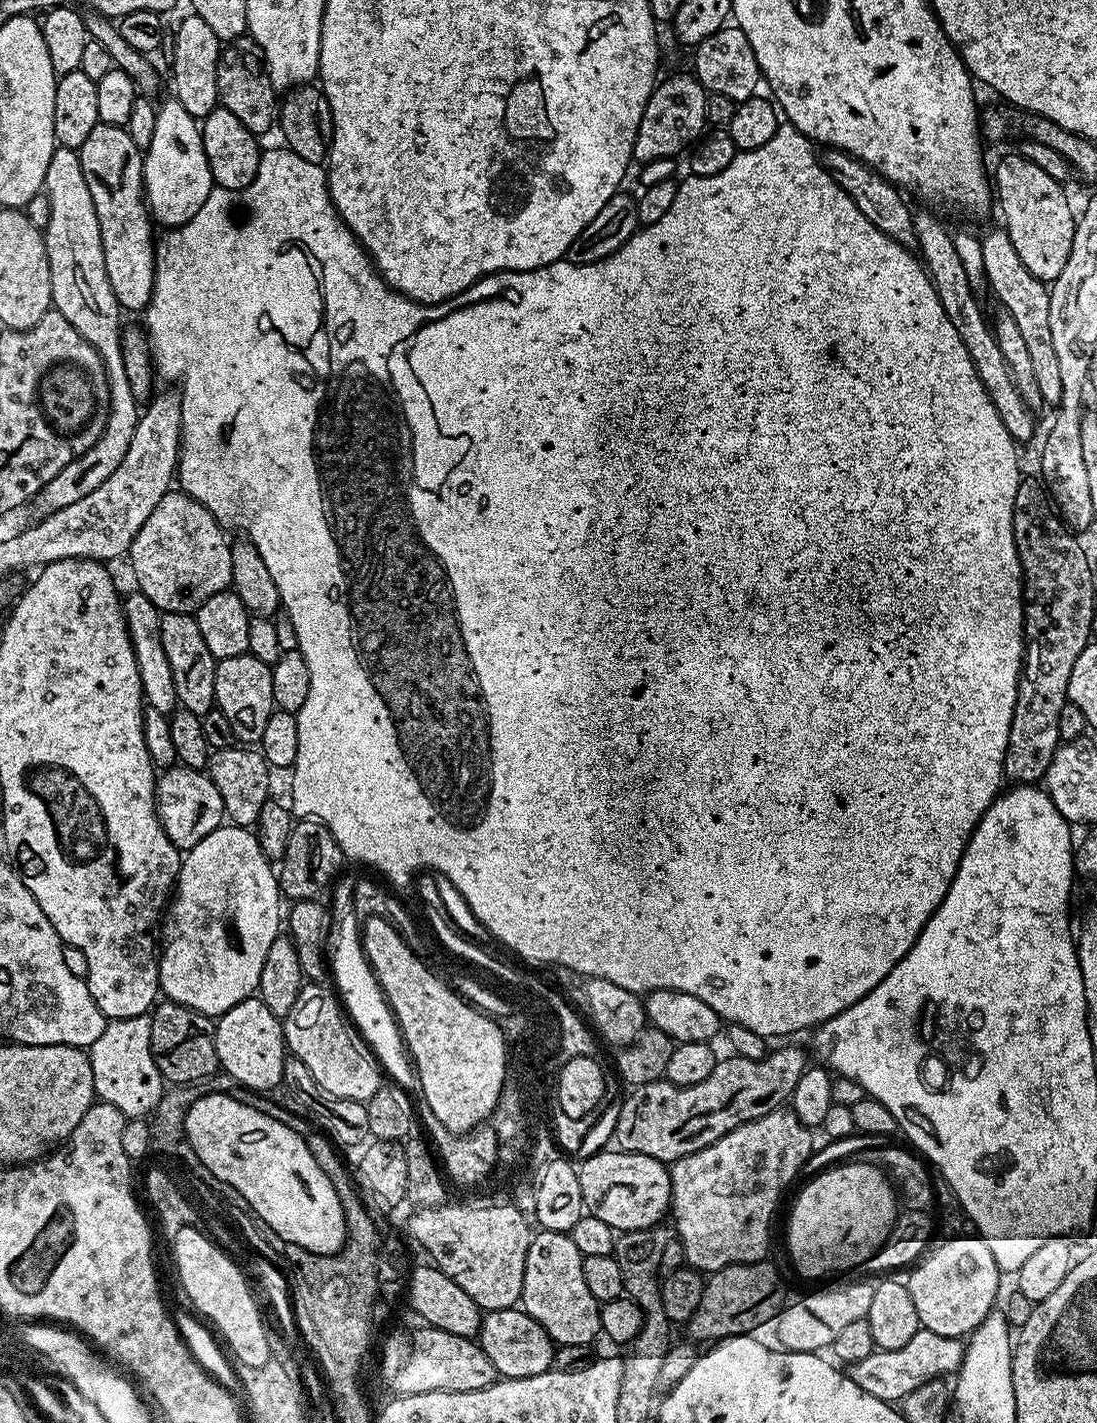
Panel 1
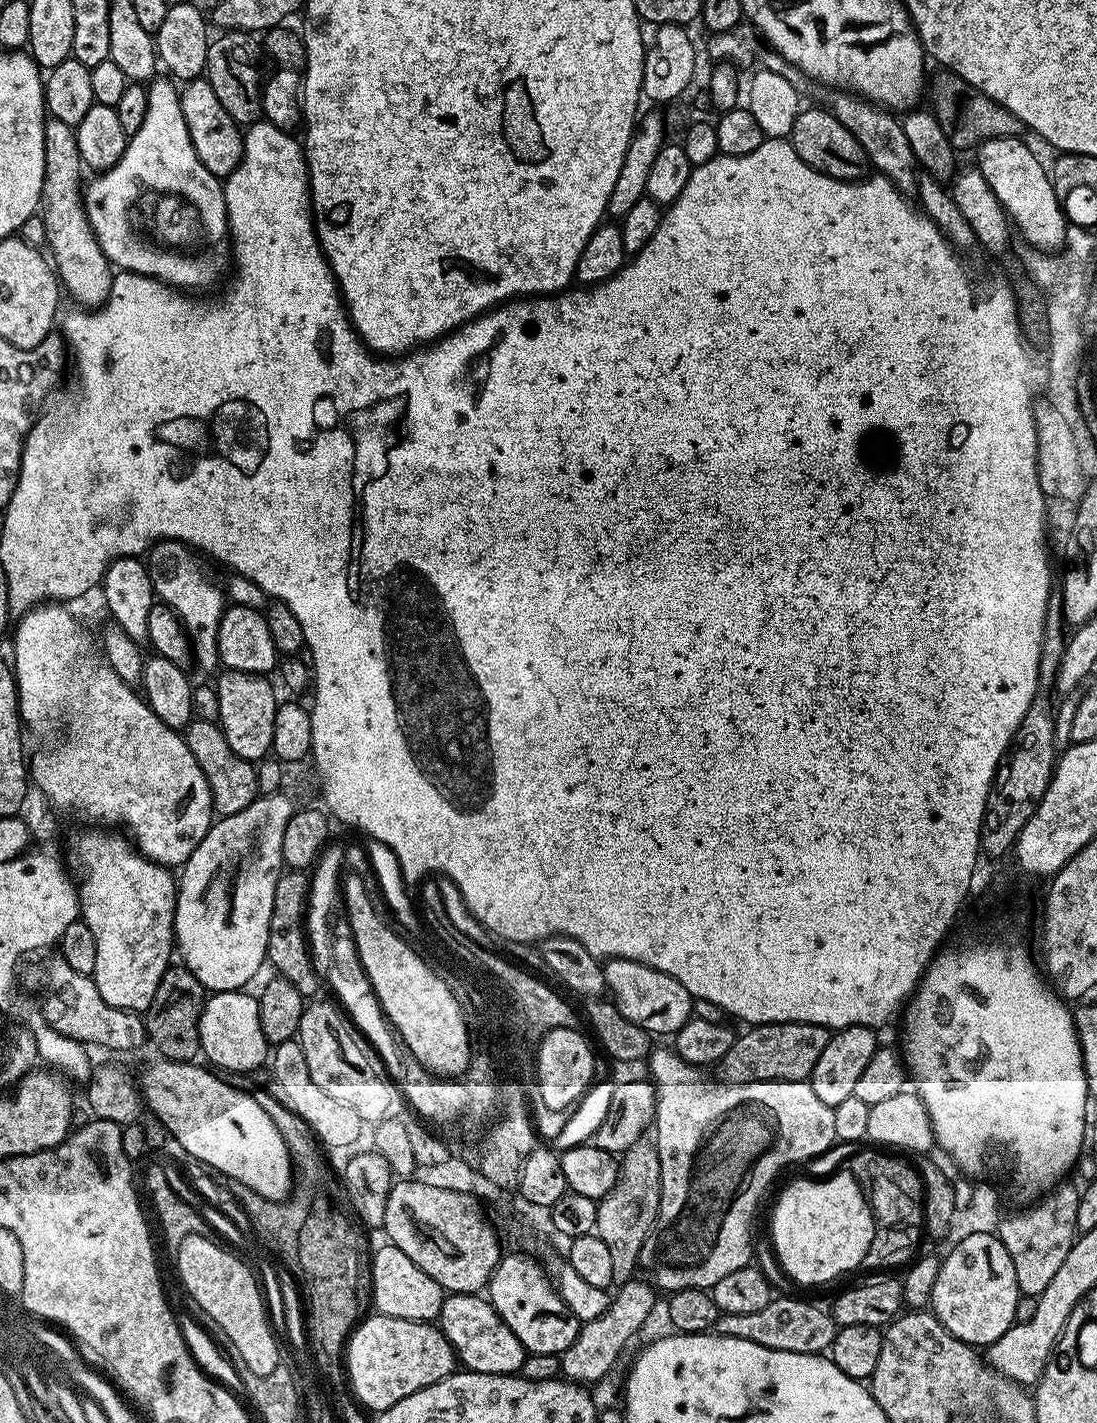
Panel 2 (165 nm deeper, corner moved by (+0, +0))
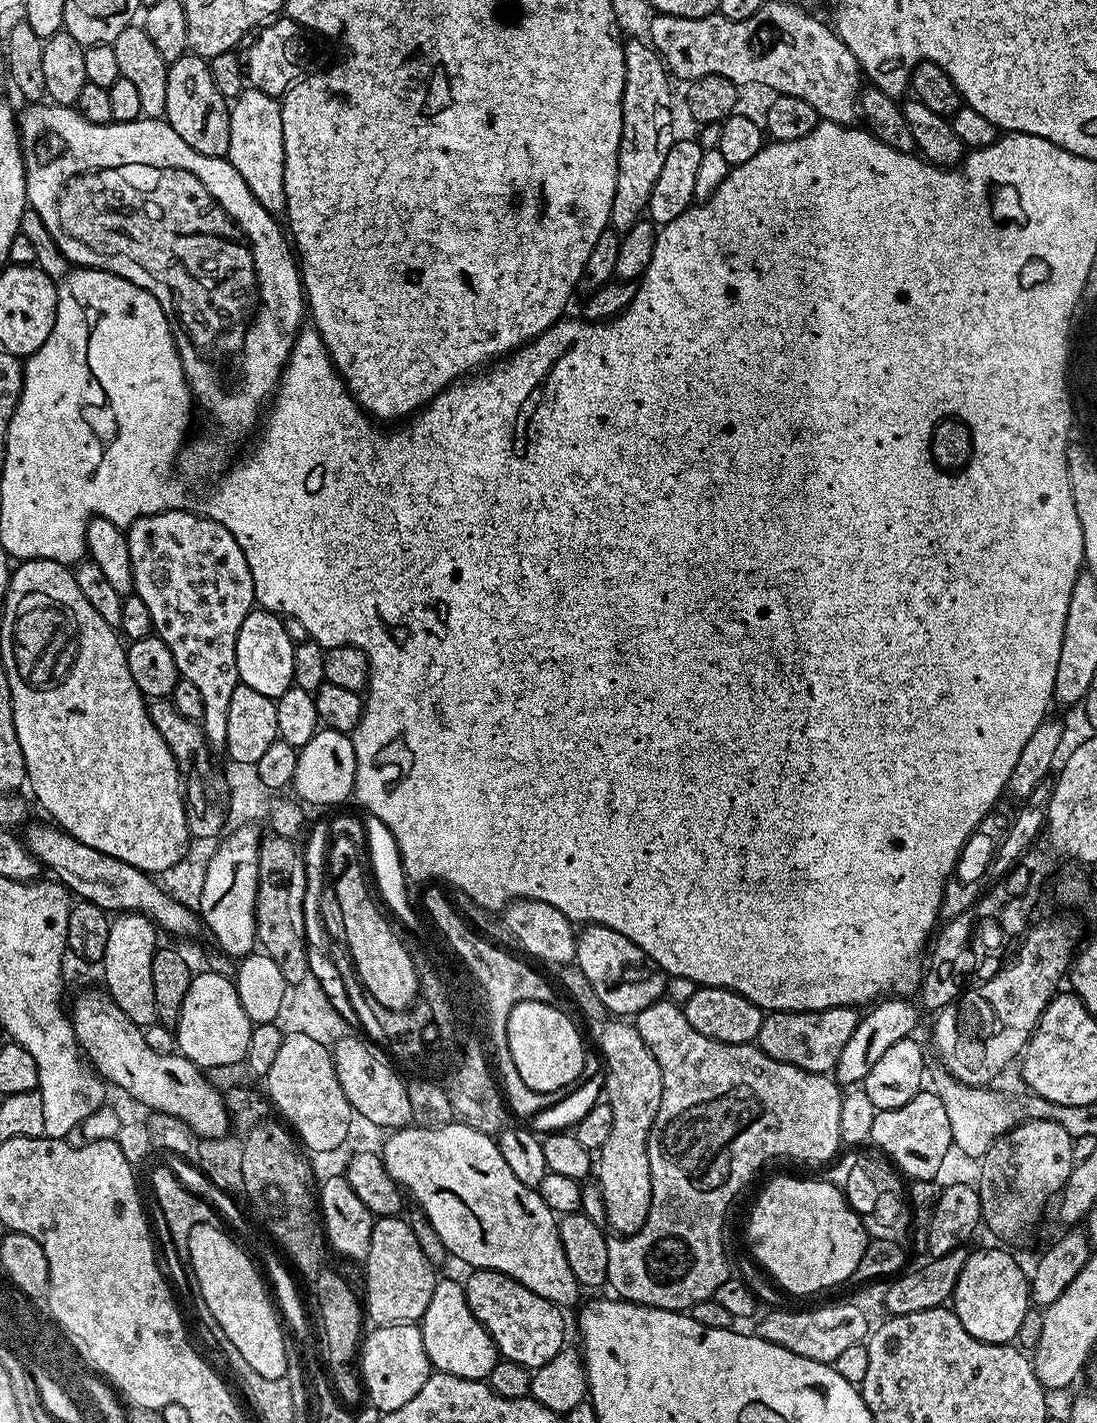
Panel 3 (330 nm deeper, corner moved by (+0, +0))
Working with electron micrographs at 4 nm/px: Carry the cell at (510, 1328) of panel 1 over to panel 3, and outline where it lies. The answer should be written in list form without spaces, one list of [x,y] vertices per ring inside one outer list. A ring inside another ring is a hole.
[[[437,1279],[434,1294],[430,1294],[430,1306],[426,1306],[418,1325],[426,1354],[435,1371],[454,1374],[463,1380],[487,1381],[498,1359],[496,1344],[482,1322],[474,1318],[461,1281]]]

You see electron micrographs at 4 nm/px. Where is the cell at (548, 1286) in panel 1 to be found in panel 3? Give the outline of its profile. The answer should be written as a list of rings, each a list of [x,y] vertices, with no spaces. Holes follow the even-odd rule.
[[[476,1270],[471,1275],[464,1284],[468,1305],[474,1318],[478,1318],[478,1322],[482,1322],[482,1326],[490,1334],[497,1353],[503,1359],[535,1370],[550,1362],[550,1358],[554,1358],[554,1354],[565,1347],[564,1316],[557,1305],[501,1272]]]

